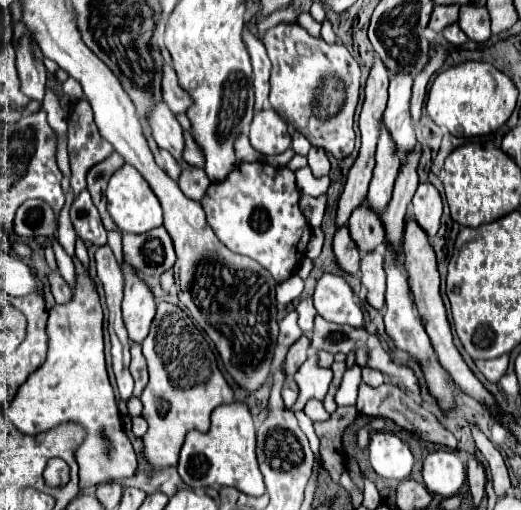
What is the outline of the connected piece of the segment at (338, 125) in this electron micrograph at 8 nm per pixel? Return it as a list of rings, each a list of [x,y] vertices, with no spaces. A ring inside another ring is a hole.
[[[278,23],[276,27],[268,29],[262,37],[266,53],[272,61],[272,77],[270,77],[270,105],[272,109],[298,133],[302,133],[314,147],[324,149],[326,153],[334,155],[336,159],[344,159],[354,149],[354,109],[360,95],[360,75],[362,69],[358,61],[350,55],[344,43],[336,41],[334,45],[326,43],[324,39],[316,39],[308,35],[296,23]],[[326,71],[334,71],[334,75],[342,75],[346,83],[350,83],[350,95],[346,95],[346,107],[342,107],[342,115],[330,119],[330,123],[322,123],[310,111],[310,103],[314,103],[314,87],[318,87],[318,79],[326,75]]]

